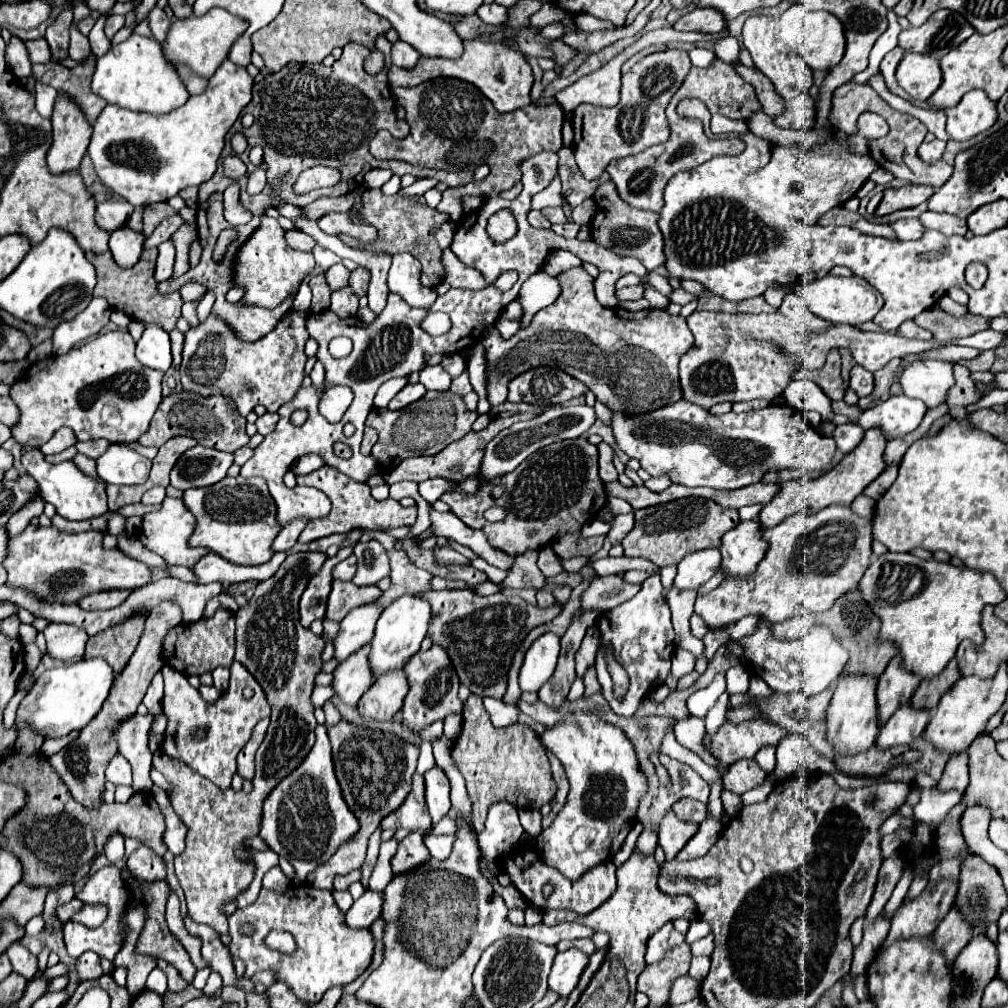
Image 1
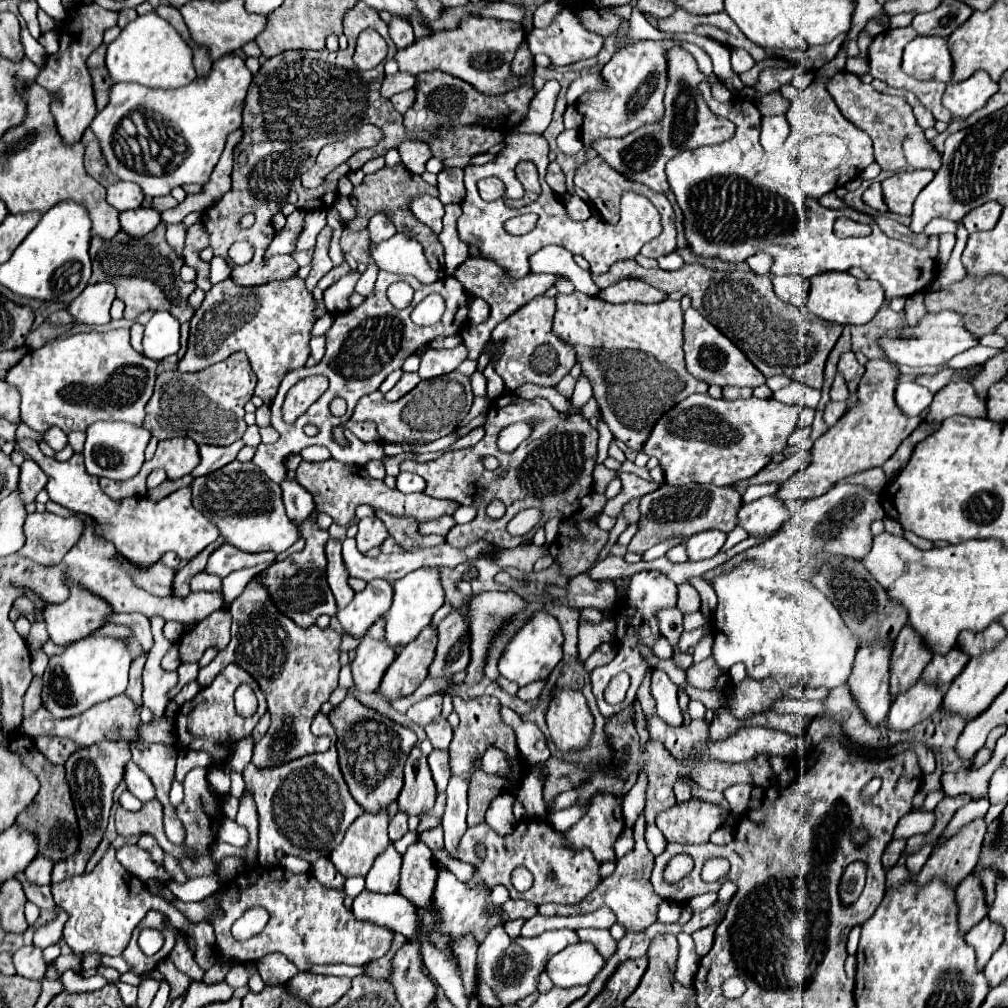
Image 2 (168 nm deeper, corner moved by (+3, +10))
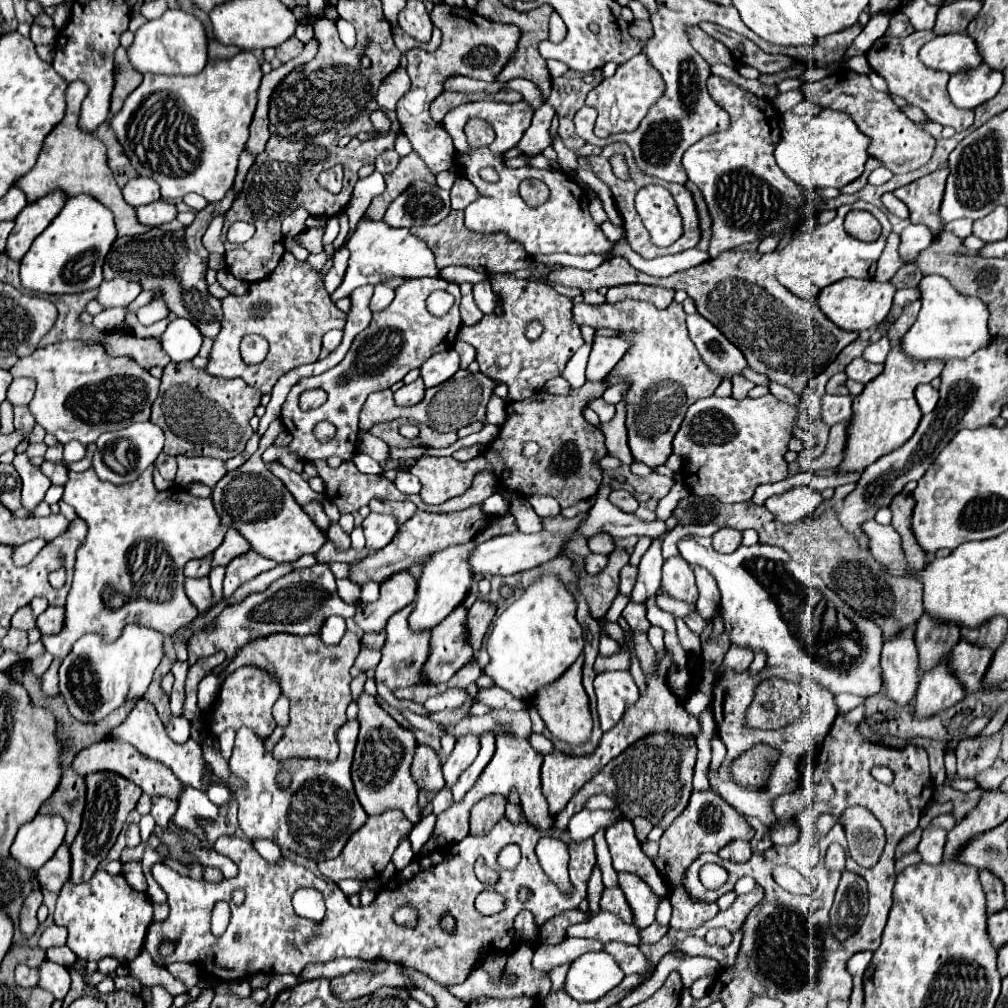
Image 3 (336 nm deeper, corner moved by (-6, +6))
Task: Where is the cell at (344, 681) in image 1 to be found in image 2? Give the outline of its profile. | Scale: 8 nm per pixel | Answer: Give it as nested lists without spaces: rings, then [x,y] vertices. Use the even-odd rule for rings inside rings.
[[[379,618],[365,634],[361,644],[355,650],[355,658],[351,662],[351,672],[353,672],[353,682],[359,692],[373,692],[387,666],[395,658],[395,648],[387,646],[383,638],[383,618]]]

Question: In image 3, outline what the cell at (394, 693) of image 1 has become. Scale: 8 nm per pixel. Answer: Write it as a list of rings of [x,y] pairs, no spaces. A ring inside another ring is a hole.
[[[458,606],[444,622],[432,628],[432,652],[424,666],[424,676],[432,684],[450,680],[472,660],[472,646],[466,630],[468,608]]]

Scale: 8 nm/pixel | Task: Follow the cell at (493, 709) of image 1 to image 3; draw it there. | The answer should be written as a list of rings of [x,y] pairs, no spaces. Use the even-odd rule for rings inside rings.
[[[532,734],[528,740],[530,740],[530,744],[532,744],[540,754],[548,754],[548,752],[552,752],[552,750],[554,750],[552,742],[550,742],[548,738],[544,738],[542,734]]]

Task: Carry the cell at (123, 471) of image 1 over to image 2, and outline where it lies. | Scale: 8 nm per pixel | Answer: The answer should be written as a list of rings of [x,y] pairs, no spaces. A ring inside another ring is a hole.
[[[95,422],[87,428],[85,442],[85,468],[89,474],[105,476],[113,480],[129,480],[139,474],[145,458],[143,450],[149,442],[151,434],[143,426],[131,426],[127,422]]]

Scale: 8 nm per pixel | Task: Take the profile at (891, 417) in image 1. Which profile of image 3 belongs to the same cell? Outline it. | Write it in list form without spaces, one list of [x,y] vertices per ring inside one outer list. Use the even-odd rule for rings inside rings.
[[[920,384],[916,388],[916,400],[918,400],[918,406],[922,410],[922,414],[928,414],[934,410],[936,402],[938,402],[938,390],[932,388],[930,384]]]

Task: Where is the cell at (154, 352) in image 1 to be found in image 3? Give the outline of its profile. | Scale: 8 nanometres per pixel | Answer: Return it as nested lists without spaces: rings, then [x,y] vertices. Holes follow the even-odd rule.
[[[176,318],[170,322],[162,334],[162,348],[174,362],[192,360],[202,346],[200,330],[186,318]]]

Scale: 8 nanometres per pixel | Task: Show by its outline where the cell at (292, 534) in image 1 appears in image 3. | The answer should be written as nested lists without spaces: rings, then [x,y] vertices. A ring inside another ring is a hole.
[[[270,462],[268,468],[270,468],[270,472],[272,472],[276,478],[280,478],[280,480],[284,482],[284,486],[292,492],[292,496],[296,498],[296,502],[298,502],[300,506],[302,506],[304,502],[312,502],[312,500],[322,500],[322,498],[324,498],[324,496],[316,494],[300,474],[284,468],[282,464]]]

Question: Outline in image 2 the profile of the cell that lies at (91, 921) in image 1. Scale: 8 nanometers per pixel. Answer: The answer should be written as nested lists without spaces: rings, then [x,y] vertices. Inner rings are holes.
[[[57,912],[57,918],[45,926],[41,926],[37,932],[35,932],[35,938],[33,938],[33,944],[37,948],[47,948],[51,944],[57,944],[59,938],[61,938],[61,930],[63,930],[63,924],[67,922],[69,914],[67,912]]]

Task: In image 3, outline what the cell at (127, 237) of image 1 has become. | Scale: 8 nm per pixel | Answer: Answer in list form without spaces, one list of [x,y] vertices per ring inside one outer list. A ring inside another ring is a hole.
[[[156,200],[152,204],[138,206],[136,212],[138,212],[138,220],[146,226],[160,226],[164,222],[172,222],[178,214],[176,206],[170,202],[164,202],[164,200]]]

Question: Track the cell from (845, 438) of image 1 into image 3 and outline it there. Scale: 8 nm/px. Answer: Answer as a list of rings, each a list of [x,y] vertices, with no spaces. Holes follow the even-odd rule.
[[[824,394],[820,398],[820,416],[822,422],[834,426],[852,416],[852,396],[830,396]]]

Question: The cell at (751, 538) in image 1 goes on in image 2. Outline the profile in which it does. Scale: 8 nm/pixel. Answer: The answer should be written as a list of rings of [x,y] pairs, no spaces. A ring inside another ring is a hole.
[[[763,496],[755,502],[743,504],[739,510],[739,524],[749,536],[761,538],[765,534],[777,532],[783,522],[787,522],[789,512],[785,504],[773,496]]]

